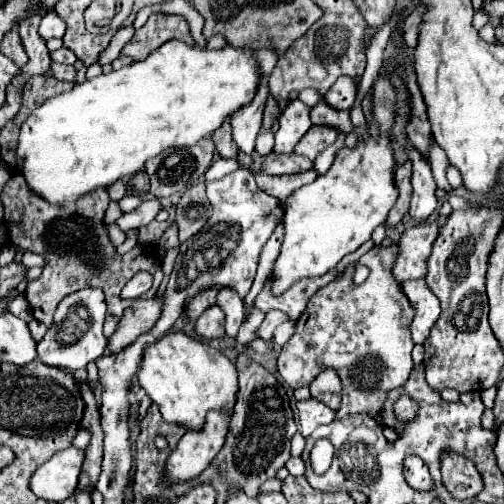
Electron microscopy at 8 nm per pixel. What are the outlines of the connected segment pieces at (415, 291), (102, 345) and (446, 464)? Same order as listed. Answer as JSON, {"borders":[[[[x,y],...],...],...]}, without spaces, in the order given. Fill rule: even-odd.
{"borders":[[[[407,280],[401,284],[401,288],[415,308],[415,318],[411,322],[413,342],[423,344],[427,340],[431,326],[437,322],[437,318],[441,314],[439,300],[431,294],[429,286],[423,280]]],[[[83,288],[75,294],[69,294],[59,302],[53,326],[47,330],[43,340],[37,344],[39,358],[57,368],[79,370],[87,368],[89,362],[95,362],[103,356],[107,348],[107,338],[103,336],[103,322],[105,322],[105,296],[99,288]]],[[[444,451],[441,454],[442,481],[457,500],[469,500],[483,490],[481,474],[473,460],[461,454]]]]}

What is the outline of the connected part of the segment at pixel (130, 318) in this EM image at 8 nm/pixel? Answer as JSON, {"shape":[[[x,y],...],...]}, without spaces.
{"shape":[[[163,296],[137,300],[133,308],[125,310],[119,328],[109,338],[109,350],[119,352],[129,346],[137,336],[151,330],[151,326],[155,326],[155,322],[159,320],[159,310],[163,310]]]}

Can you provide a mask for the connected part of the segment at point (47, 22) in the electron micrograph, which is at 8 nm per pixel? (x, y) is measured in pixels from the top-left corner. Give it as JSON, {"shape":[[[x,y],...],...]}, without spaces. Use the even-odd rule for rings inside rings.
{"shape":[[[52,10],[47,12],[39,24],[39,34],[49,40],[49,38],[61,38],[65,34],[66,24],[65,22],[57,16],[57,14]]]}

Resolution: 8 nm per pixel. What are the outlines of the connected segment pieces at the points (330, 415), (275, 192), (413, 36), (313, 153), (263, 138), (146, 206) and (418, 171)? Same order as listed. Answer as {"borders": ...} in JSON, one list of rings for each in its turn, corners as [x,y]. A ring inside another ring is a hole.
{"borders":[[[[307,398],[307,400],[299,400],[297,402],[297,410],[299,410],[299,432],[307,438],[317,426],[321,424],[331,424],[333,418],[335,418],[335,412],[315,400],[315,398]]],[[[311,168],[307,172],[299,172],[299,174],[291,174],[291,176],[267,176],[267,174],[259,174],[257,176],[257,186],[267,192],[269,196],[275,196],[277,200],[285,202],[297,188],[311,184],[317,178],[317,172]]],[[[419,4],[419,6],[407,16],[407,20],[405,20],[405,42],[407,42],[407,46],[411,46],[411,48],[417,46],[419,26],[421,26],[421,22],[423,22],[425,10],[427,10],[427,8],[425,8],[423,4]]],[[[311,126],[305,138],[295,146],[295,152],[315,160],[325,148],[329,148],[337,140],[339,130],[331,130],[331,126]]],[[[261,130],[259,136],[257,136],[257,146],[255,146],[255,150],[263,156],[263,154],[269,154],[269,152],[273,150],[273,144],[275,144],[273,132],[271,132],[271,130]]],[[[153,198],[153,200],[143,200],[143,204],[131,212],[125,212],[115,224],[123,230],[123,232],[129,232],[129,230],[139,230],[141,226],[147,226],[159,212],[161,204]]],[[[409,146],[407,152],[413,162],[413,178],[411,178],[413,200],[411,200],[409,216],[421,222],[421,220],[427,220],[437,208],[437,198],[435,198],[437,186],[435,186],[431,166],[427,164],[427,160],[423,160],[423,156],[417,154],[417,150],[413,150],[413,146]]]]}

